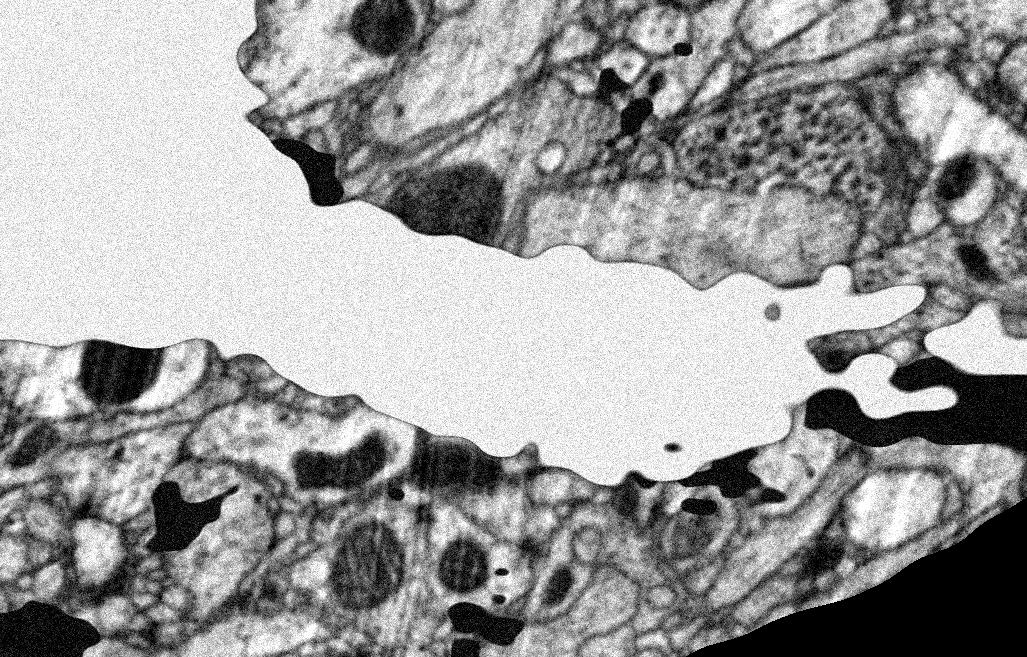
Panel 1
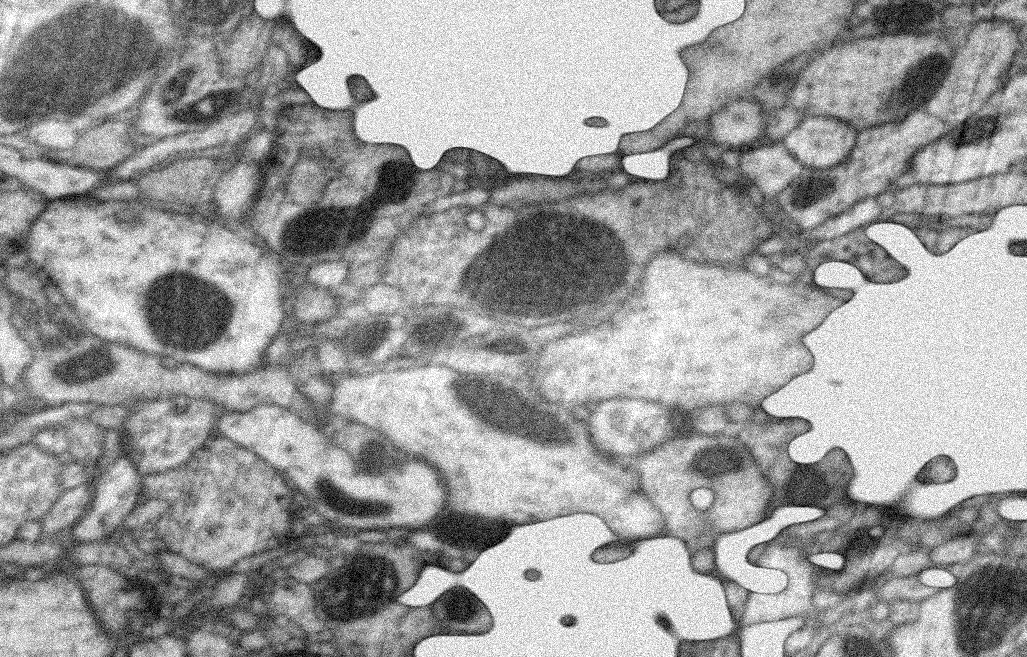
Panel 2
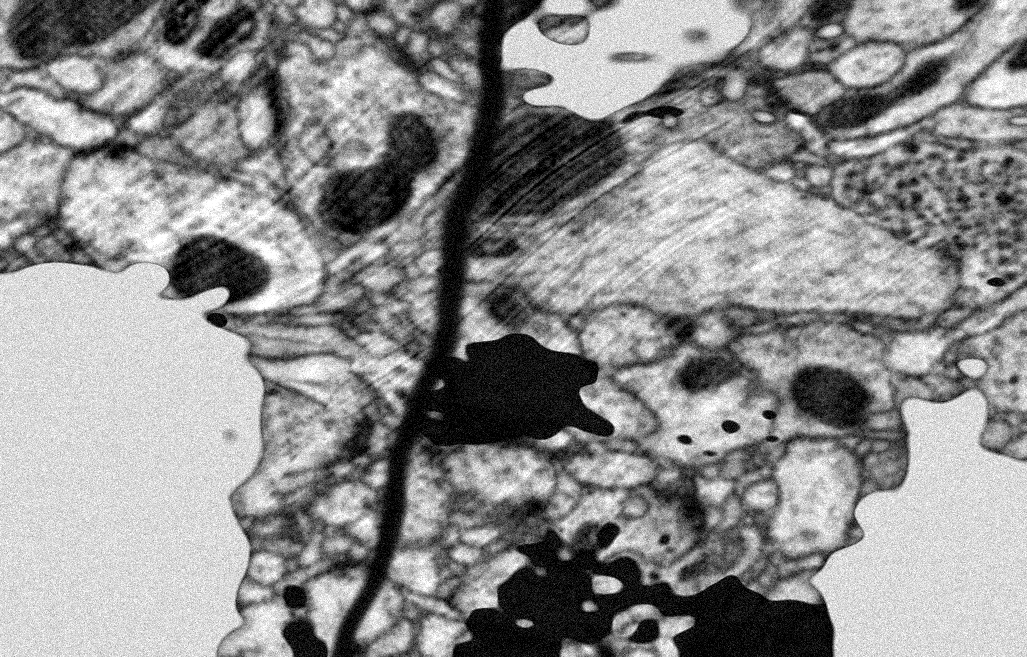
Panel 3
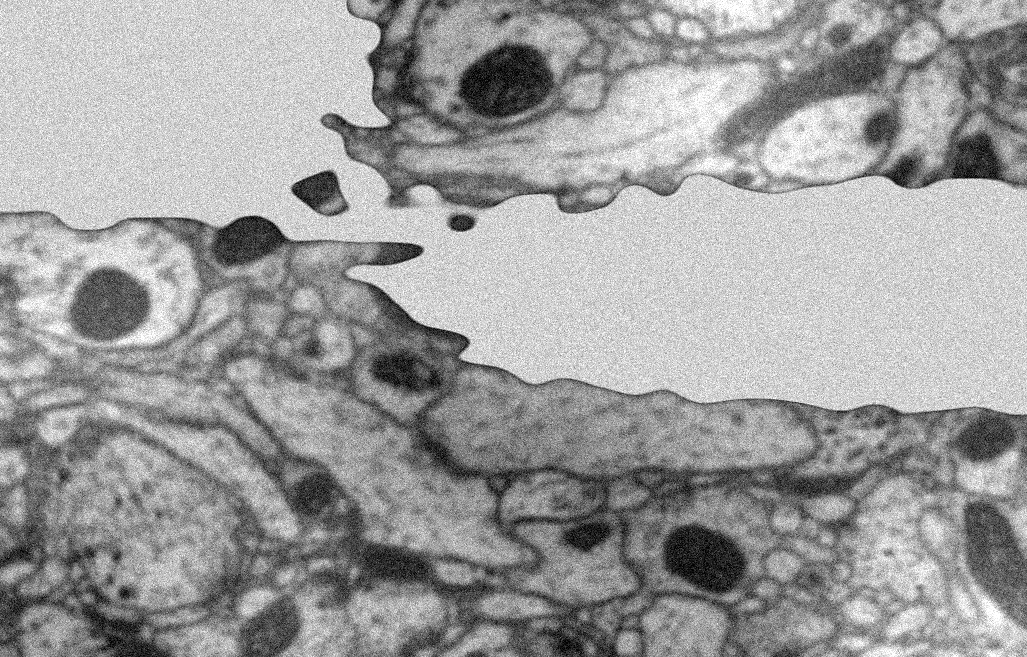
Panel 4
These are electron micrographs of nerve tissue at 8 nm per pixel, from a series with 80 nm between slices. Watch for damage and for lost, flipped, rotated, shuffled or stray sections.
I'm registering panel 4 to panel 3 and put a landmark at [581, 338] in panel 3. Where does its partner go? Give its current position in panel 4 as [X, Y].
[504, 492]

